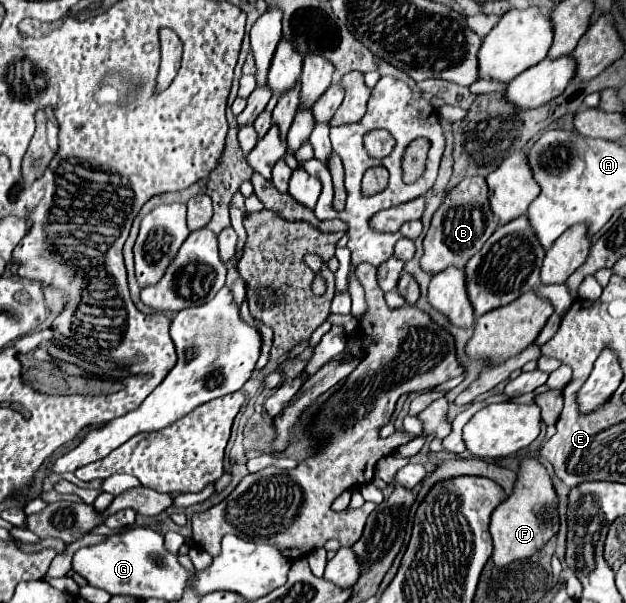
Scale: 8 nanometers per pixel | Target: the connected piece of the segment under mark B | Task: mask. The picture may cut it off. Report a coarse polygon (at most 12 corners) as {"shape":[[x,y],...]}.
{"shape":[[484,177],[462,179],[424,237],[422,271],[464,267],[496,229]]}

